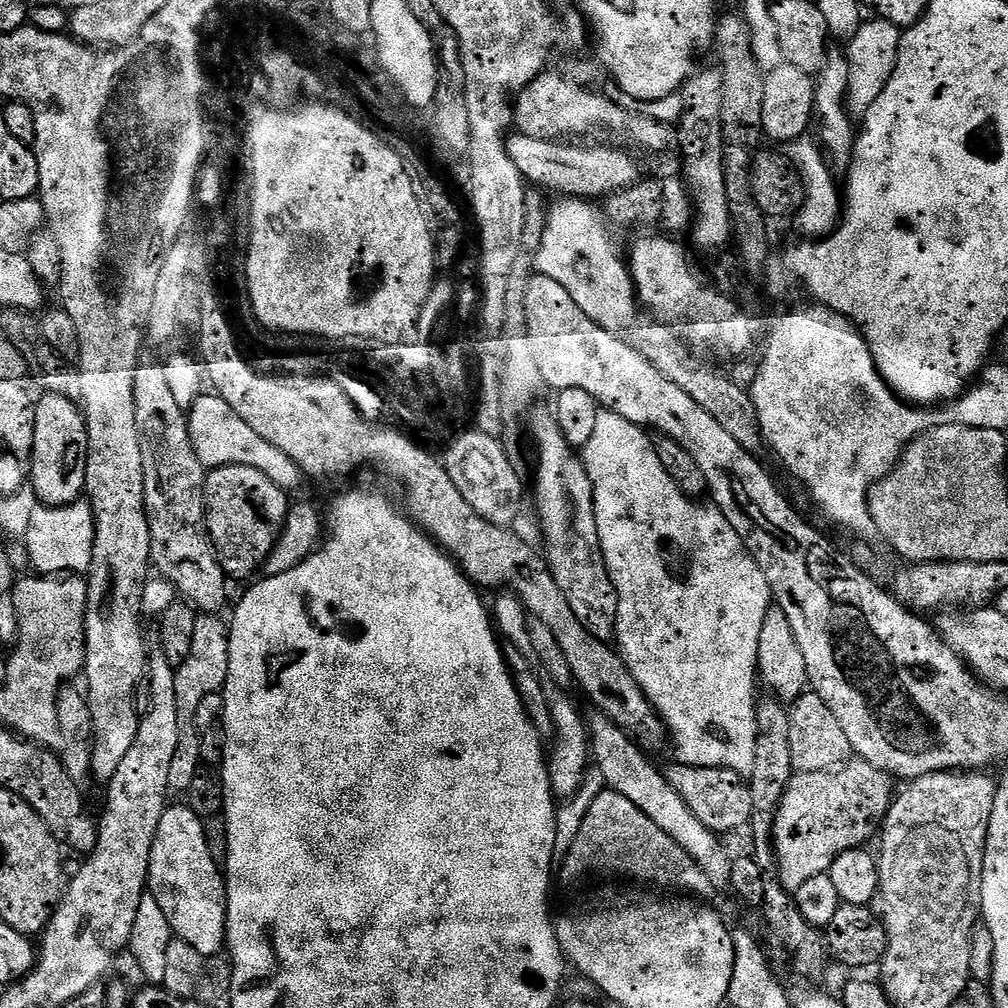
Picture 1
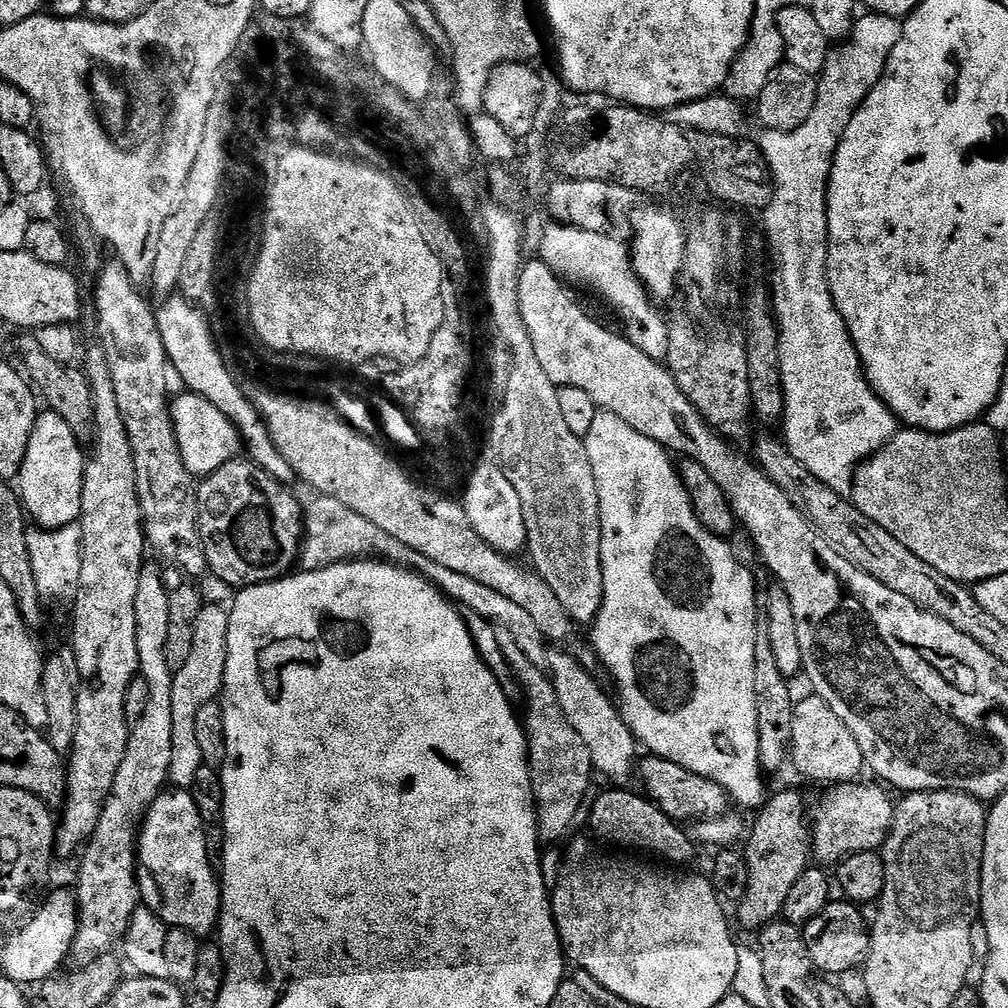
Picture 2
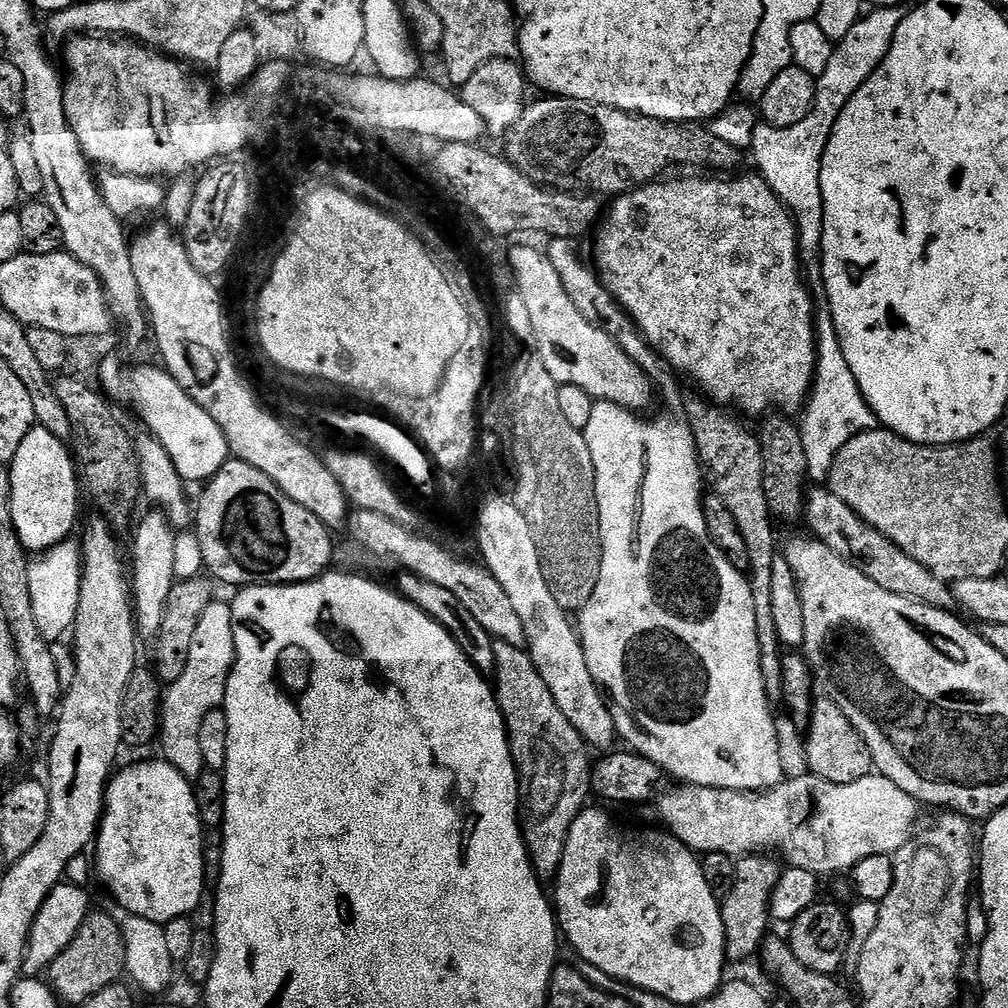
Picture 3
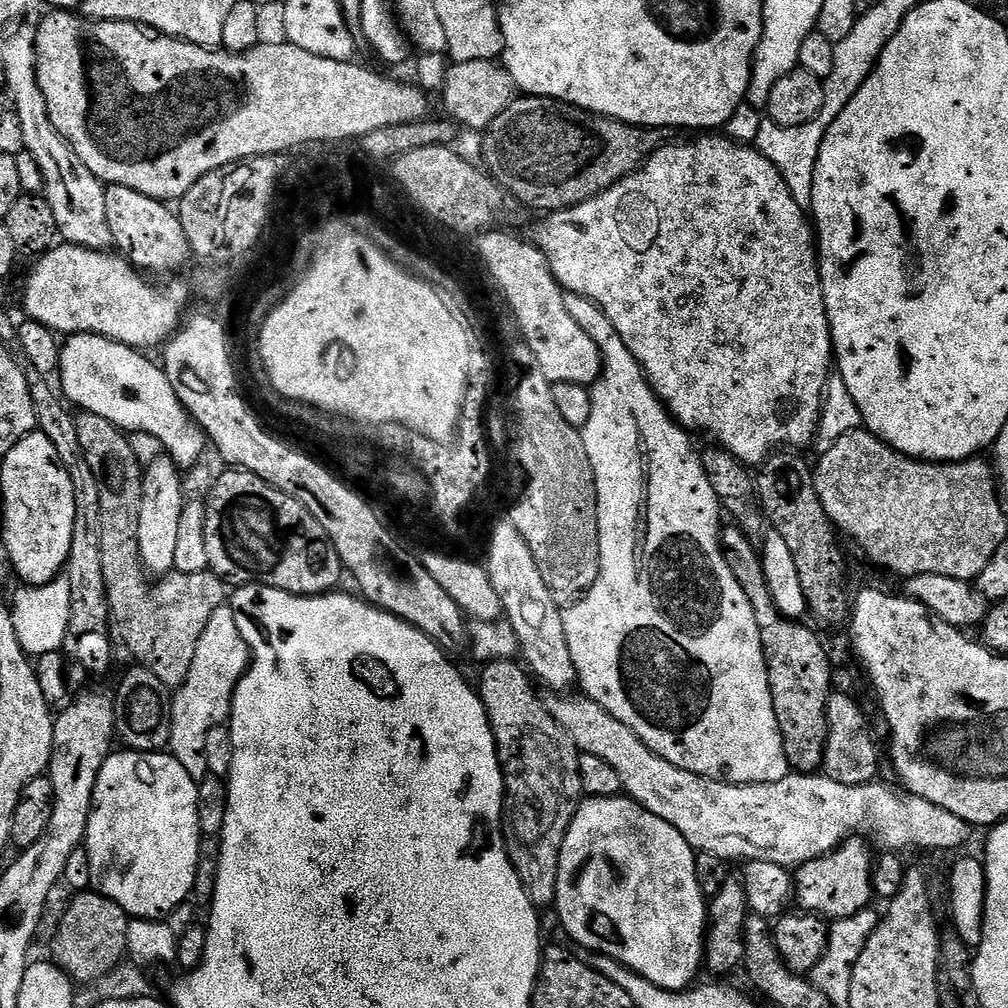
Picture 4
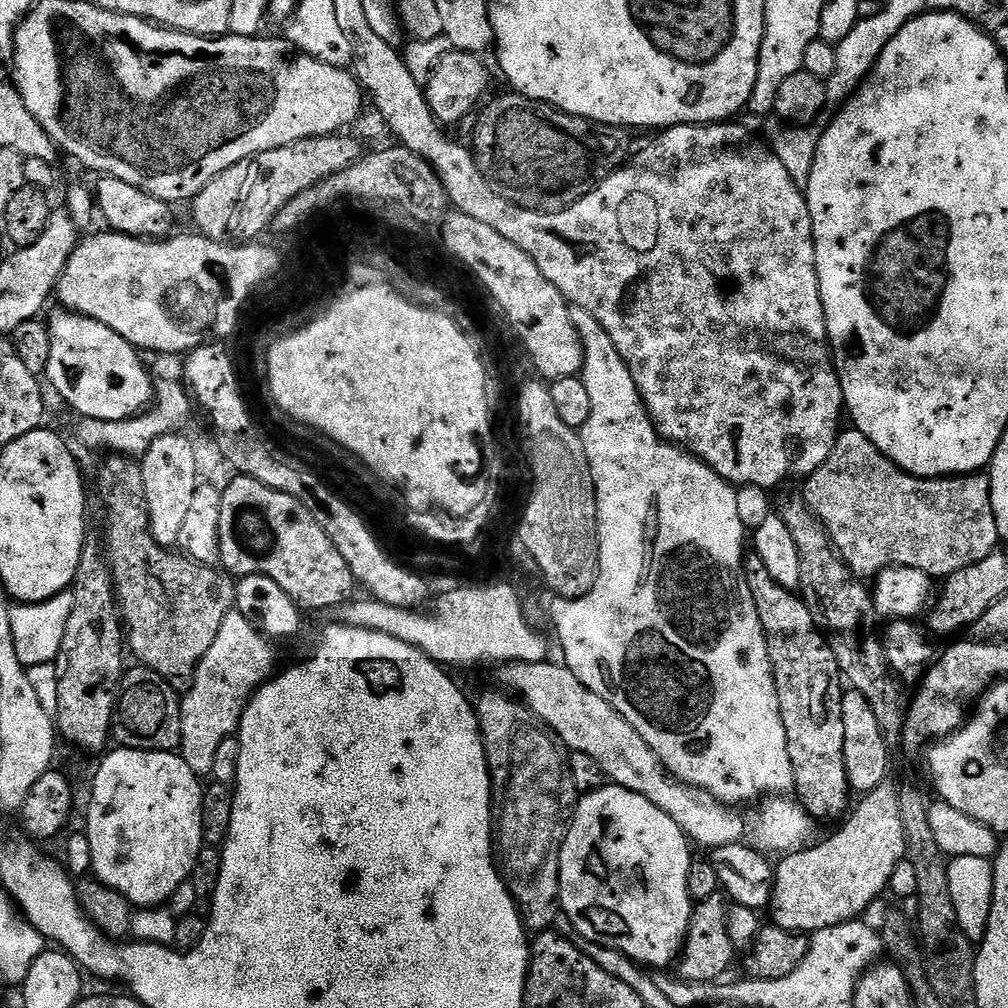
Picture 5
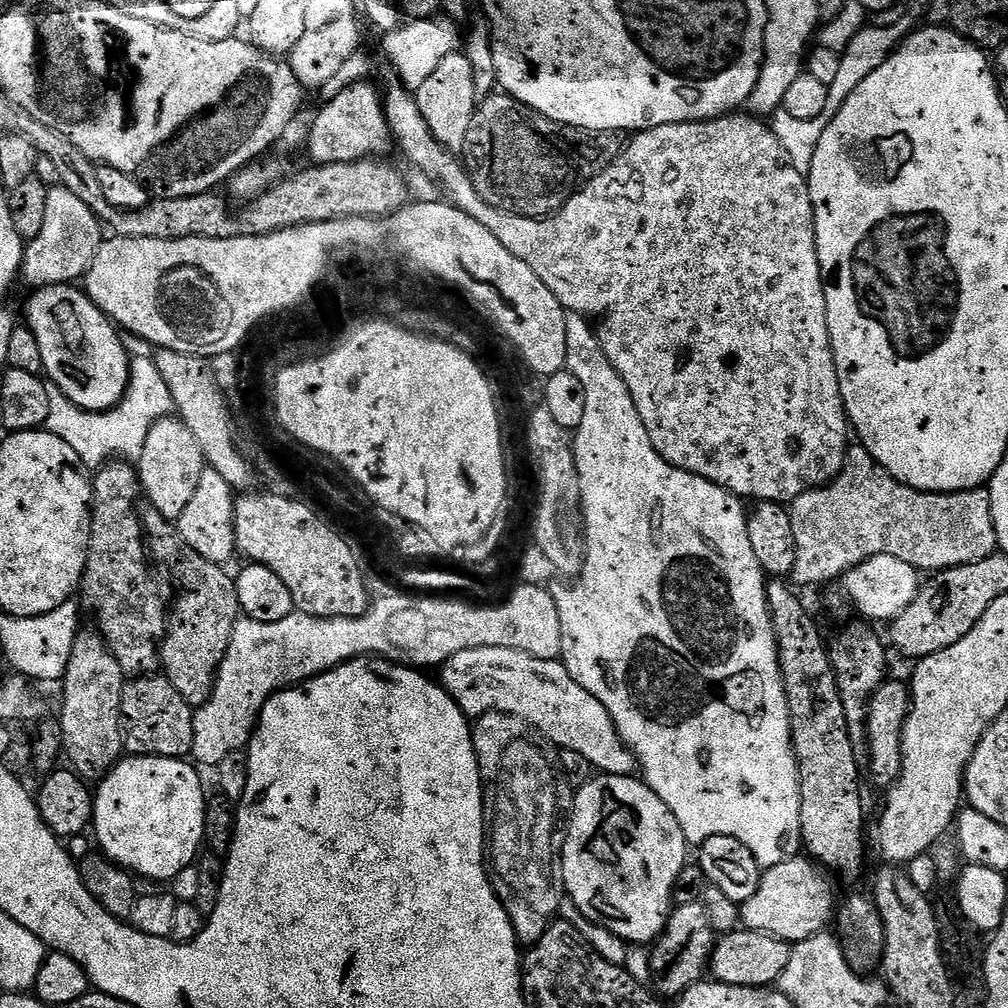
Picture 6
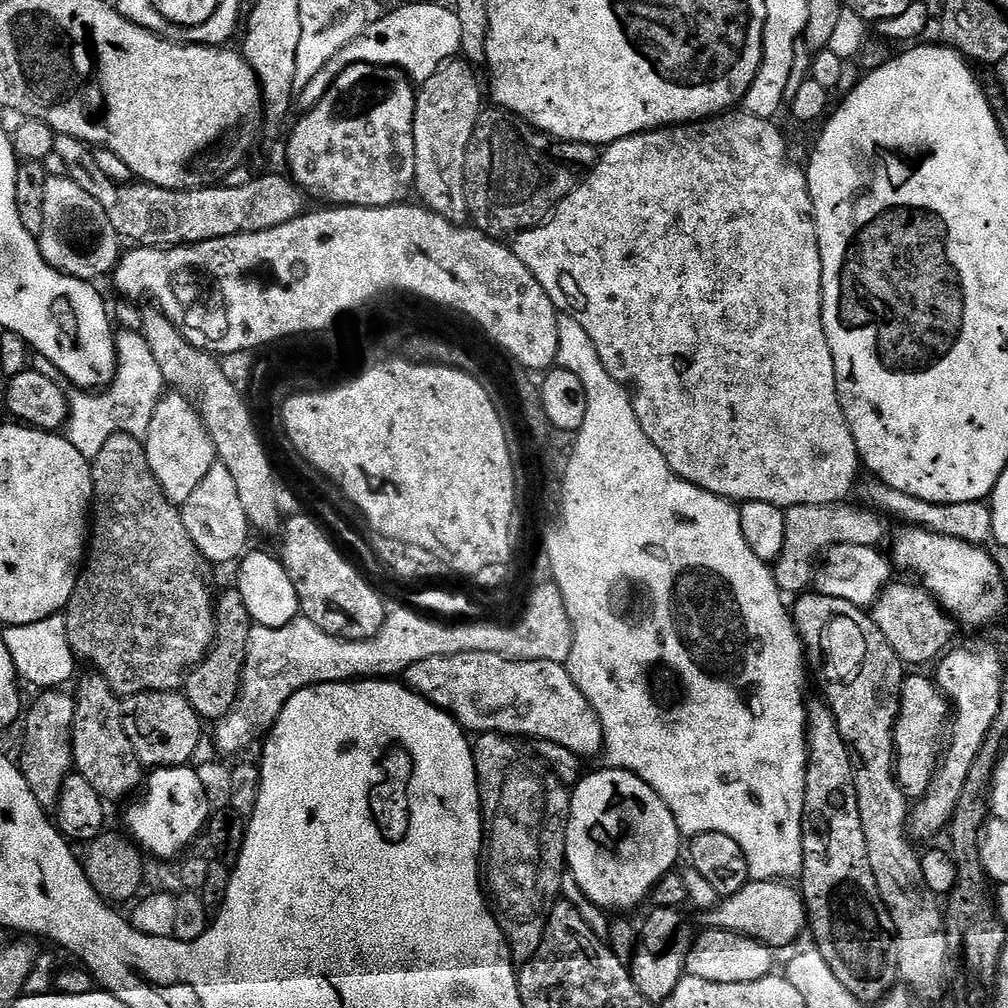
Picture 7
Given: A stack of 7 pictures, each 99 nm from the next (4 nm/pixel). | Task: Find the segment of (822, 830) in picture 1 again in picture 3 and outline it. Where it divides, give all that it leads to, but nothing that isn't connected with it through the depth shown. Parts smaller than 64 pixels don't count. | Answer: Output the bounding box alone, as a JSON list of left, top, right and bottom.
[720,854,782,961]

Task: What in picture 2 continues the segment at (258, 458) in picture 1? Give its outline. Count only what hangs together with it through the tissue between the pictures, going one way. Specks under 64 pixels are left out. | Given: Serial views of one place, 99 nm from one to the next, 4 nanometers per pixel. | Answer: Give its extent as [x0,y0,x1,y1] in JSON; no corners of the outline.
[170,390,241,478]

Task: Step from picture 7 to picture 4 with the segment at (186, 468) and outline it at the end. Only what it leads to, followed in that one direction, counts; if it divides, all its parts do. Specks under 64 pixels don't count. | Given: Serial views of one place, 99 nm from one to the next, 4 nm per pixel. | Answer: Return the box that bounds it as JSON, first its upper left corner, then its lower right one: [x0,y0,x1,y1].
[138,454,186,578]

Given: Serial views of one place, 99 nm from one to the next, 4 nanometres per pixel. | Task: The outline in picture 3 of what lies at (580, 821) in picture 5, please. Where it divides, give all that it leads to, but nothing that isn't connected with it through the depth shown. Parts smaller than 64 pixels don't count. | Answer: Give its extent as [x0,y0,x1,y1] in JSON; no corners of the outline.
[554,807,725,1006]

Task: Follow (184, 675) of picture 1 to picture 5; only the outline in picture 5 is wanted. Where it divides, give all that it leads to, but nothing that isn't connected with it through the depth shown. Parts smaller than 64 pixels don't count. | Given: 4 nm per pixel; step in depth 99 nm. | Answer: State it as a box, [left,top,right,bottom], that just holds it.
[178,610,277,778]

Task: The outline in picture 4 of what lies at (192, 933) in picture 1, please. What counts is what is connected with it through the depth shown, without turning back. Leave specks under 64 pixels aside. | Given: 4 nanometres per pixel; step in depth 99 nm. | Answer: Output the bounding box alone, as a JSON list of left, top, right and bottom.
[83,751,202,920]

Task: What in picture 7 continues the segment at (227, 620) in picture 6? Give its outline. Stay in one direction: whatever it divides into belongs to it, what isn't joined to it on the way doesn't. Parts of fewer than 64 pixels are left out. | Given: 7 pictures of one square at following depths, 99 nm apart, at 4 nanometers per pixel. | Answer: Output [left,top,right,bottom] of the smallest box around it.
[182,586,254,722]

